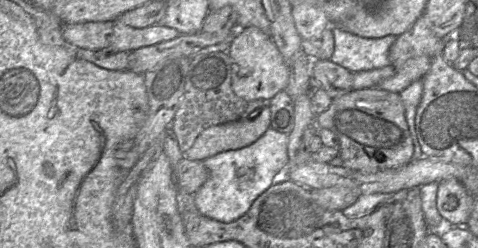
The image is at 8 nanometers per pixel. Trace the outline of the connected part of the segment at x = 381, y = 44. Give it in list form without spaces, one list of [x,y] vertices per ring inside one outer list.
[[[330,25],[334,36],[334,52],[330,61],[352,73],[380,69],[390,65],[389,48],[397,39],[387,35],[382,38],[363,38]]]

